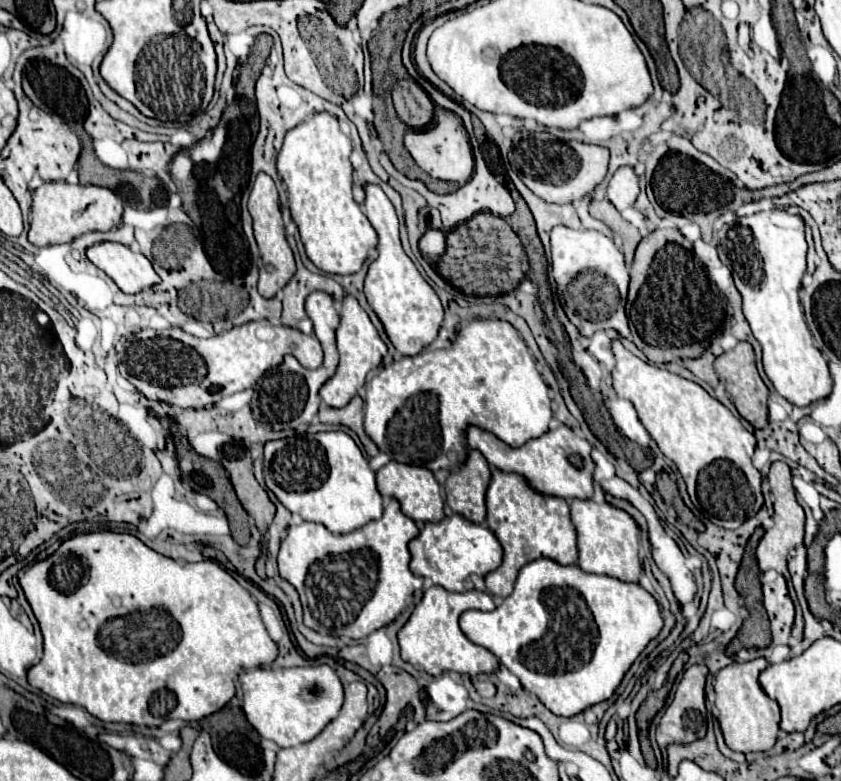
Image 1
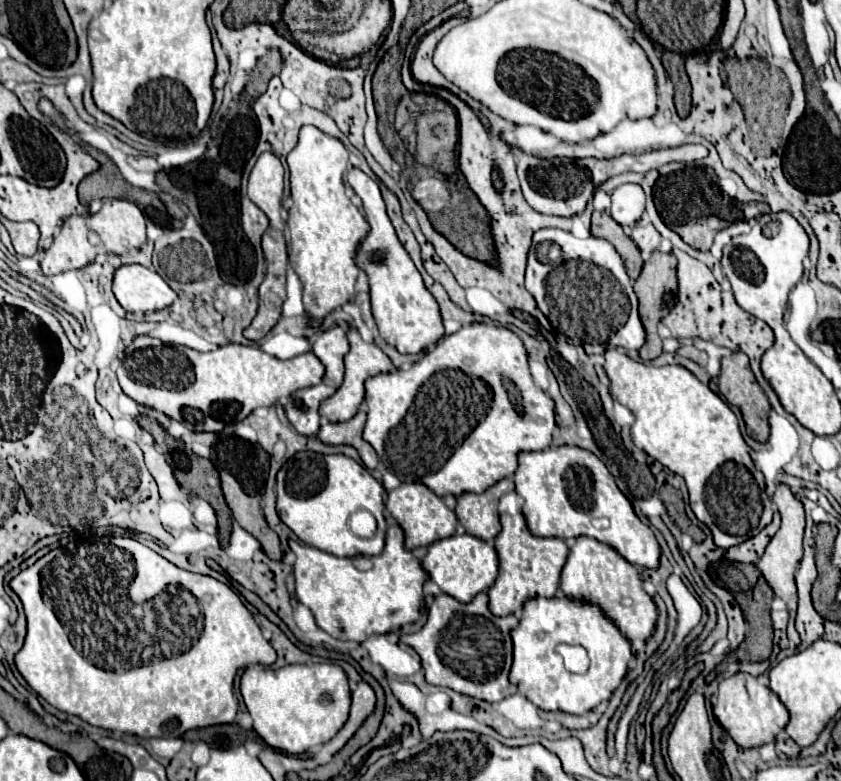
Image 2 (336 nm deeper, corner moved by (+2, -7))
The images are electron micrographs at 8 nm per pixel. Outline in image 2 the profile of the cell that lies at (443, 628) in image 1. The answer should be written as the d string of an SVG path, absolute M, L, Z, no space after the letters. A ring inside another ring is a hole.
M440 593L434 597L434 603L428 611L426 625L412 635L402 635L402 643L410 645L422 659L422 667L426 673L426 681L436 687L448 687L468 697L476 697L488 703L498 703L508 695L514 695L518 689L508 681L508 673L512 667L512 637L510 631L518 625L518 617L496 617L488 609L488 595L478 593L470 603L460 603L454 597Z

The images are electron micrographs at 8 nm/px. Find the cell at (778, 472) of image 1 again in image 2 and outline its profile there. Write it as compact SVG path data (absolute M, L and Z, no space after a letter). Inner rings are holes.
M778 485L772 501L778 505L780 517L782 517L782 525L778 529L778 533L772 537L772 541L768 543L764 555L760 557L760 561L756 563L756 567L762 571L764 579L768 581L768 585L772 587L772 591L776 593L776 597L784 599L788 603L788 611L790 611L790 623L788 623L788 639L792 645L800 645L800 635L794 629L794 615L796 615L796 583L794 583L794 573L798 569L798 563L802 559L802 535L804 535L804 507L802 503L792 495L792 491L786 485Z

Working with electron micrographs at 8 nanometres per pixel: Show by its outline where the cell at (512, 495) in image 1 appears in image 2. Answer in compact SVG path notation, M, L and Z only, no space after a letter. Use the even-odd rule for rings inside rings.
M500 515L502 531L496 537L498 553L498 579L490 587L490 611L494 615L520 613L524 603L534 597L554 597L560 585L560 571L568 557L568 547L562 539L556 537L534 537L530 535L524 515Z

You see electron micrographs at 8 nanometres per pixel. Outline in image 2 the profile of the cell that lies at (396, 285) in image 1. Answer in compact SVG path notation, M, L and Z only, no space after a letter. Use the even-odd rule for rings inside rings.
M352 167L348 171L346 179L352 185L352 189L356 191L356 195L362 199L364 215L366 215L366 221L370 223L370 231L360 241L358 251L356 251L356 265L368 277L372 313L374 313L378 331L386 339L388 345L396 347L404 355L422 353L430 343L436 343L444 335L438 303L432 297L432 293L426 289L422 275L418 273L414 261L410 259L408 251L404 249L404 245L400 243L400 239L386 215L386 205L380 195L378 183L356 167Z

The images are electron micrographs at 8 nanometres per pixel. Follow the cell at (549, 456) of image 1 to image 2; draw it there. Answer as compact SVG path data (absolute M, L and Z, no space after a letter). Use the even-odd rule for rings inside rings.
M570 445L520 453L514 483L516 493L524 499L522 513L532 535L558 539L578 539L586 535L612 547L640 569L660 567L660 545L652 529L636 517L630 501L594 453Z

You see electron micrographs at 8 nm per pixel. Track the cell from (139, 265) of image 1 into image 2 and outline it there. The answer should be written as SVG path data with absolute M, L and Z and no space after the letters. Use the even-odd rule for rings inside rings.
M122 265L114 275L114 297L130 313L148 313L170 307L178 295L154 269Z

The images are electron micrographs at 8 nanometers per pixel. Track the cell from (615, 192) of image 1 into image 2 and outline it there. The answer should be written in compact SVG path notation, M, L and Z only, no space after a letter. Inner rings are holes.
M626 183L612 193L612 217L622 227L632 227L644 213L644 191L640 185Z

